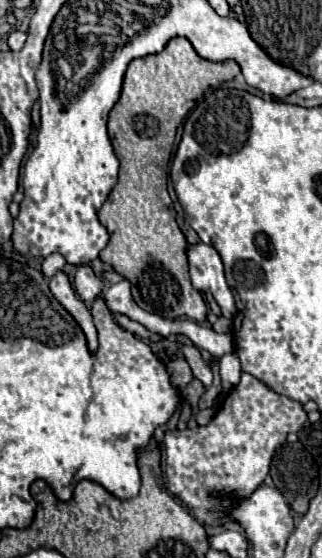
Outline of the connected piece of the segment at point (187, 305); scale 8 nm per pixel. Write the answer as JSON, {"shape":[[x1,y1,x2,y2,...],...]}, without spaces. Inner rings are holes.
{"shape":[[175,37,161,53,139,57,129,63,121,97,109,113,109,137,121,169,119,185,111,191,107,205,99,211,99,221,111,235,111,241,99,253,99,259,131,283,133,299,149,313,169,319,187,317,197,323,207,319,207,305,189,281,187,239,175,221,173,203,167,193,169,159,175,131,187,117,189,109,193,109,209,87,229,81,235,75,235,61,207,61,195,53,185,37],[129,175,137,183,127,185,121,193,119,187,125,185]]}

